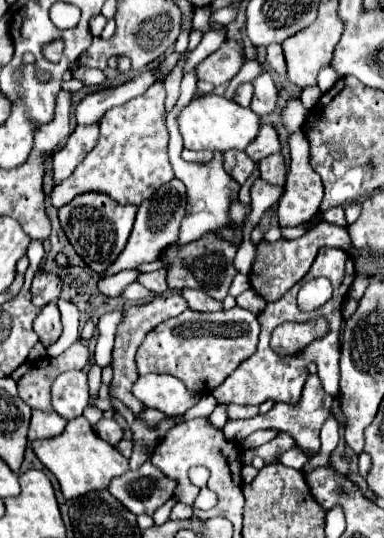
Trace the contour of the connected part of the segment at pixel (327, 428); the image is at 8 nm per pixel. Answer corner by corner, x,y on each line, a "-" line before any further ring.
330,420
328,424
322,426
322,432
320,432
320,438
322,438
322,448
320,448
320,454
312,460
308,460
308,464
304,466
304,470
312,470
316,466
324,466
328,464
328,458
332,454
332,450
336,450
338,442
340,442
340,434
338,434
338,422
336,420

